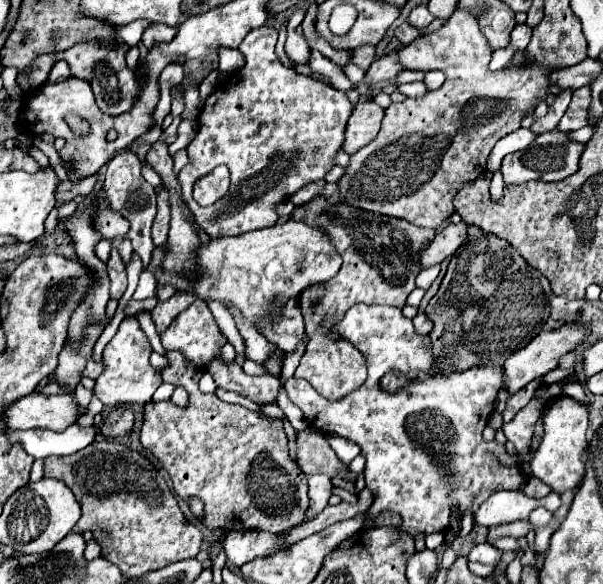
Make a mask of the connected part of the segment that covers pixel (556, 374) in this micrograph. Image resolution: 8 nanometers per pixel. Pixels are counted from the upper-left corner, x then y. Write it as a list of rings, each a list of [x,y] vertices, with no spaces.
[[[552,369],[552,371],[548,371],[544,377],[542,377],[542,383],[558,383],[558,381],[562,381],[564,377],[568,377],[568,375],[572,375],[574,373],[574,369]]]

